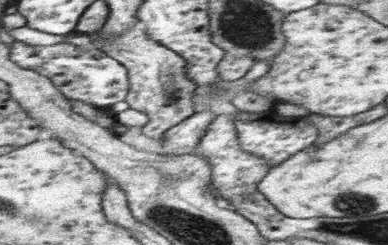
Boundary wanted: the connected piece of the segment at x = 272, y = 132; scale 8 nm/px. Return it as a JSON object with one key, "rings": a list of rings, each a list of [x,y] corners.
{"rings":[[[277,110],[269,113],[266,111],[240,111],[239,118],[236,119],[236,127],[241,146],[247,152],[266,158],[270,164],[270,170],[292,158],[298,152],[305,151],[315,145],[321,136],[314,120],[307,120],[305,117],[279,115]]]}

